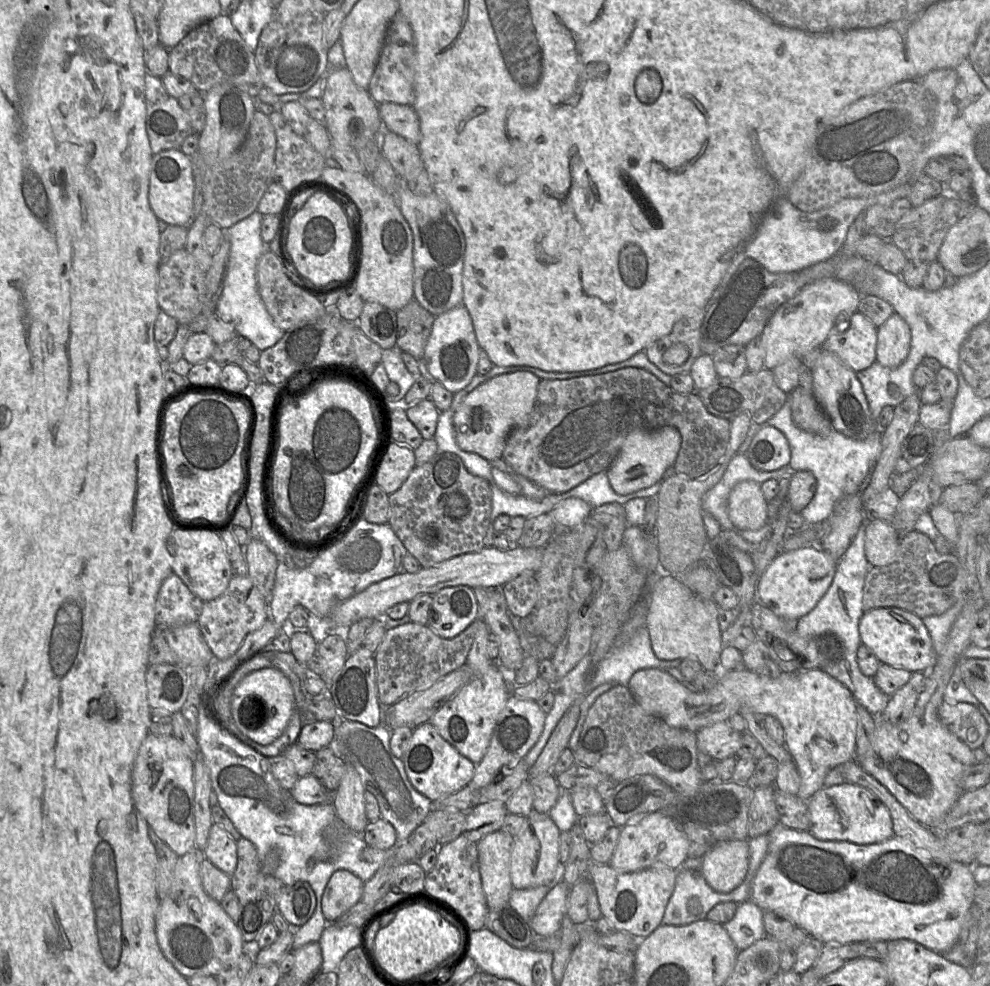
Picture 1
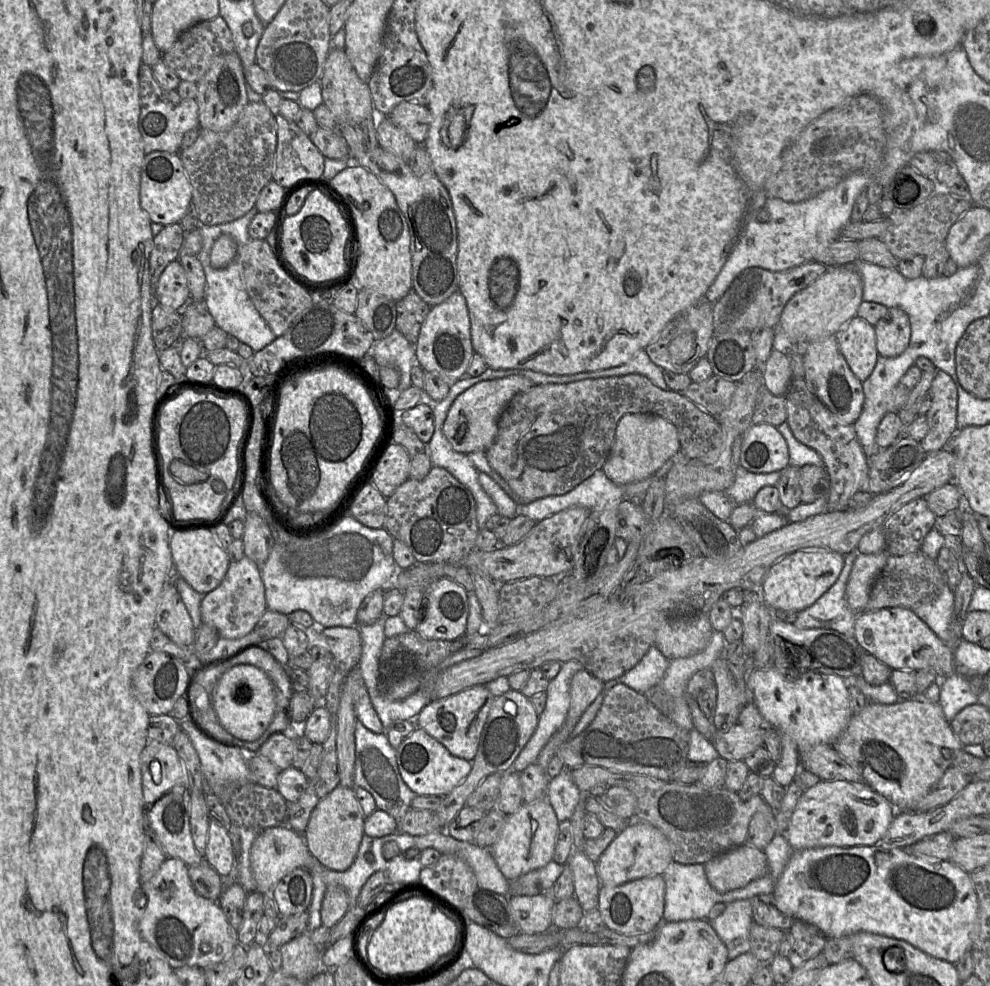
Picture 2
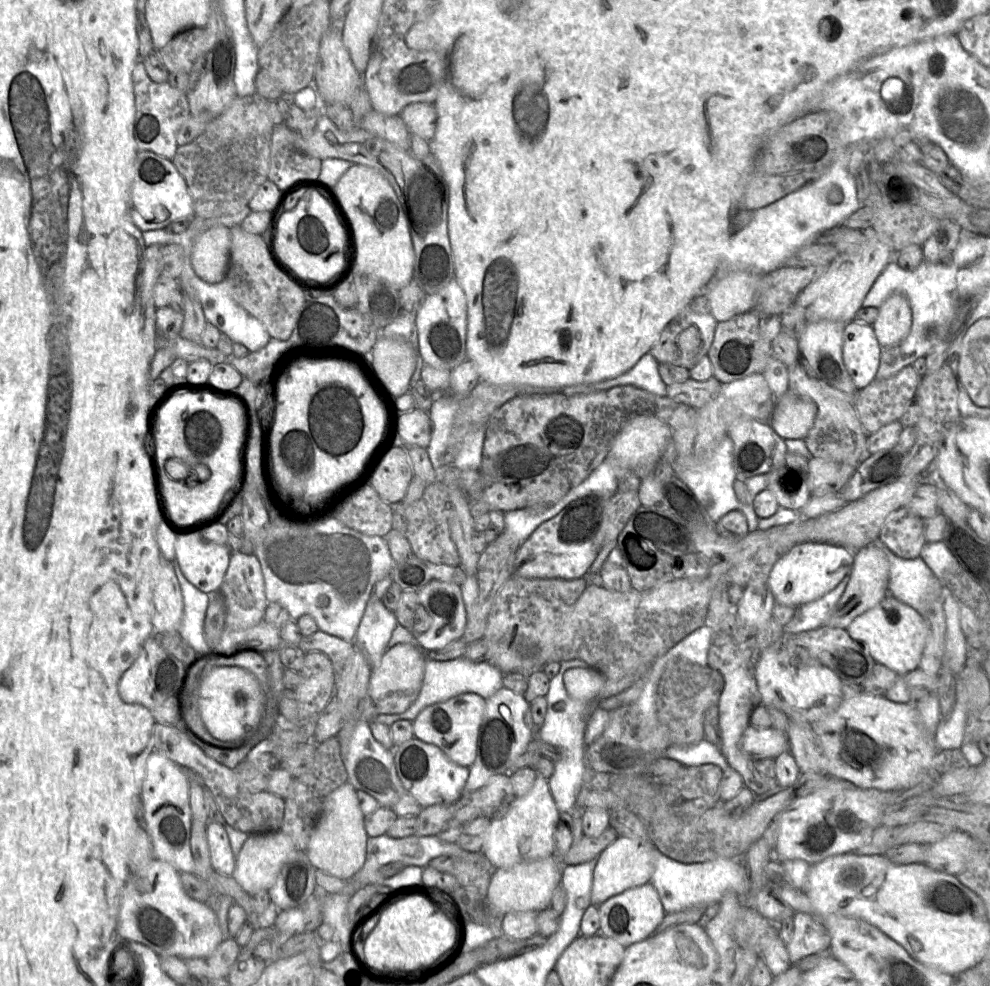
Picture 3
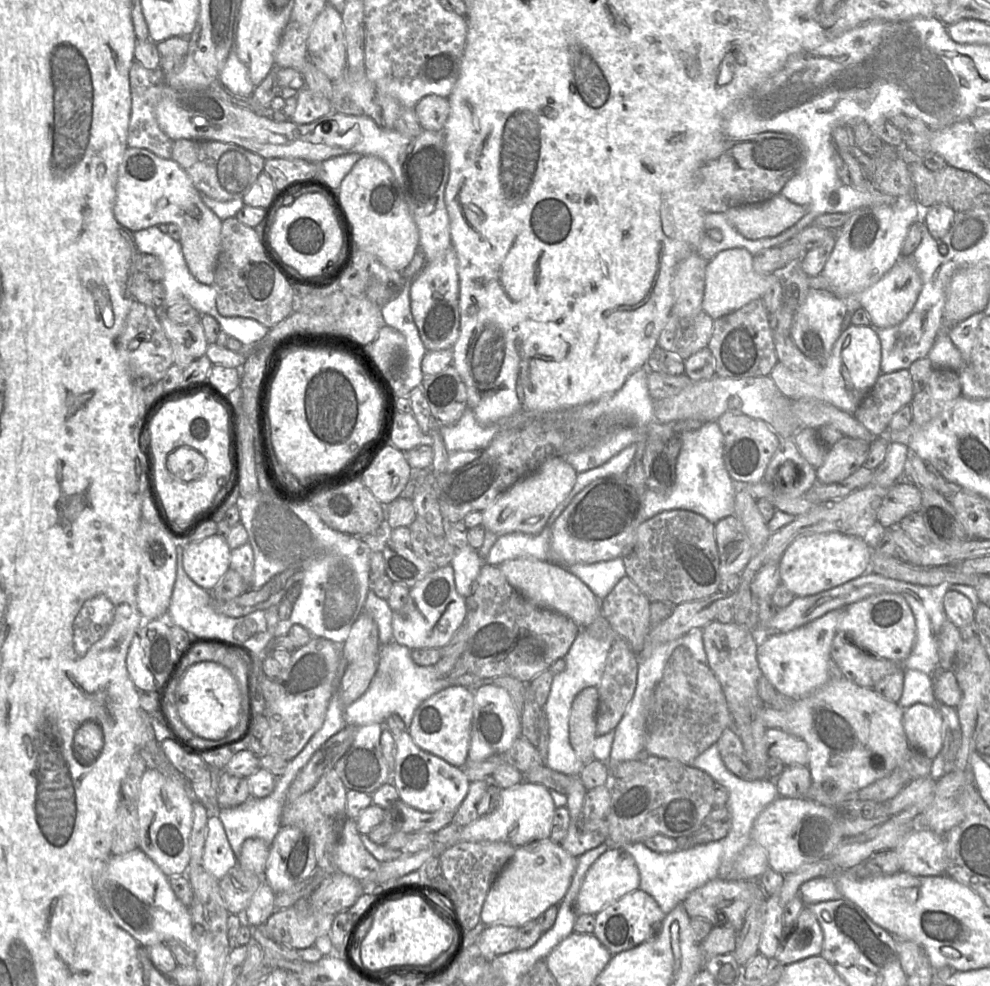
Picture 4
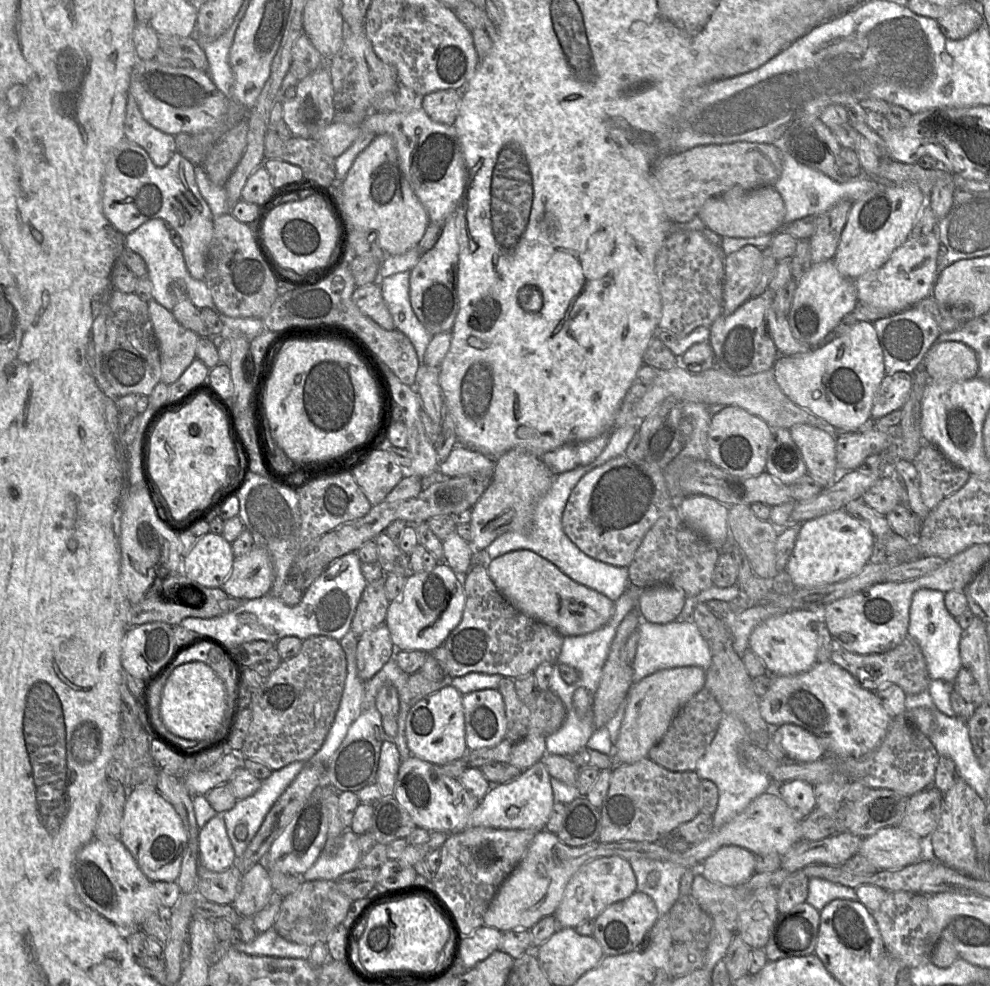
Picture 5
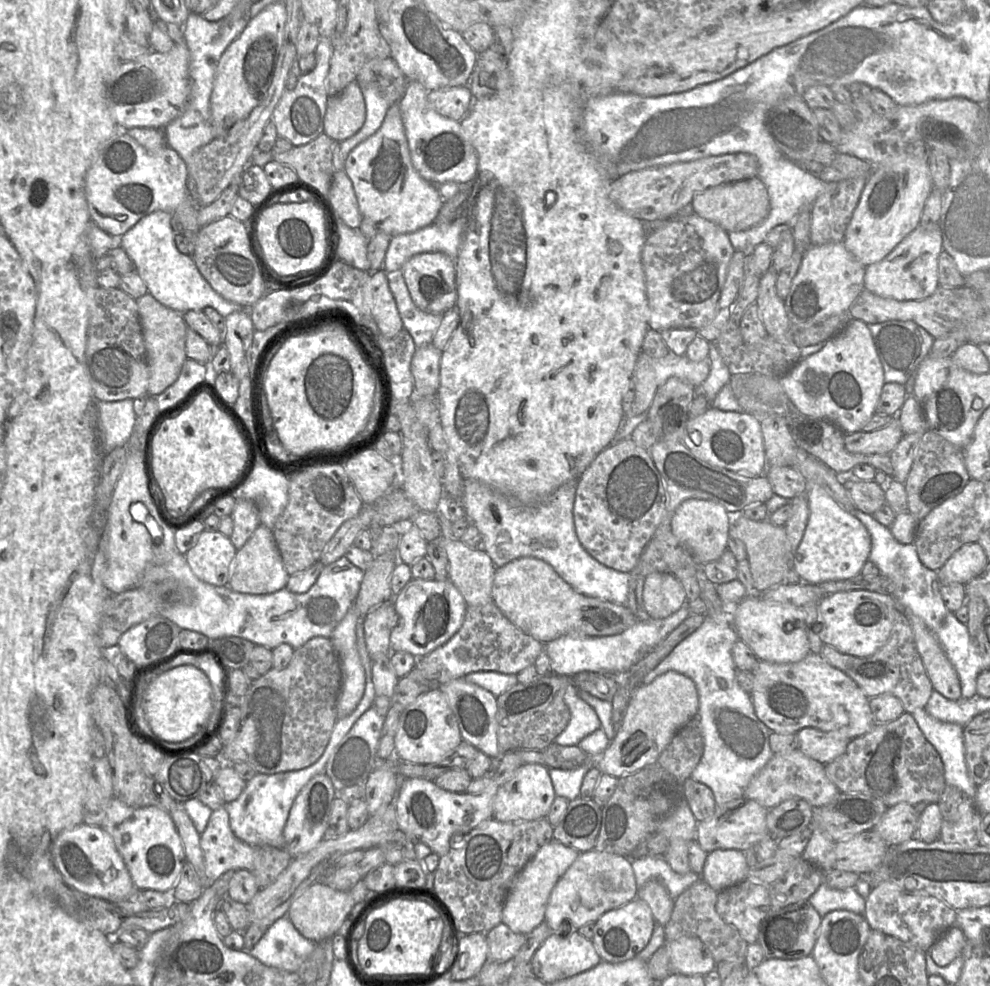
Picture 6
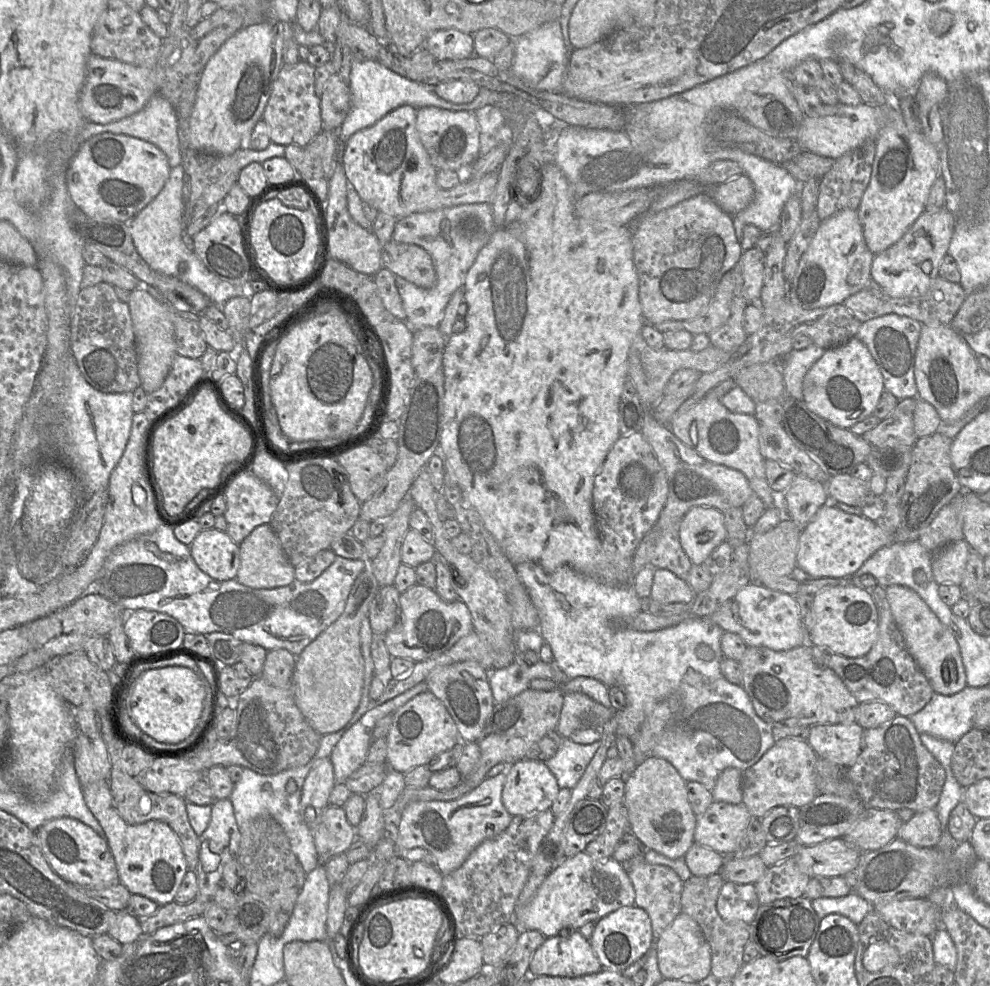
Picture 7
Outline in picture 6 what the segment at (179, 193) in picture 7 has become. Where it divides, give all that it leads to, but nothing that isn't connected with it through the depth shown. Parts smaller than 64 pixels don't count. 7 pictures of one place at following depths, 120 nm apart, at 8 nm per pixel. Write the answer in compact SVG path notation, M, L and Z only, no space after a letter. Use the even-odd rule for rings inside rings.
M158 210L140 219L132 228L118 239L118 245L133 261L135 270L144 281L150 293L162 305L180 314L188 311L203 311L212 307L223 317L243 310L238 304L227 301L213 290L199 272L190 255L182 254L174 242L171 227L172 214Z

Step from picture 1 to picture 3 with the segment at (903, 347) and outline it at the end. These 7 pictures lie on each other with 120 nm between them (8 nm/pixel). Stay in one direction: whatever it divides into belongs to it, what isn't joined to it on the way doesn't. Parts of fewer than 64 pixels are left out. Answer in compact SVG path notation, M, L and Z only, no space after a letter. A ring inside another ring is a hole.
M900 293L889 296L878 308L872 327L882 348L901 343L909 334L912 311L908 299Z

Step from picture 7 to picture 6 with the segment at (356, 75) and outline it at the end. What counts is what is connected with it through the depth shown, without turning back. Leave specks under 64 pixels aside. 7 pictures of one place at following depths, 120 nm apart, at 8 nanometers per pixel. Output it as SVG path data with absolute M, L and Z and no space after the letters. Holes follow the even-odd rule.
M377 85L360 86L364 96L366 118L361 129L352 137L340 142L341 160L345 161L349 153L362 141L373 135L382 125L390 107L380 94Z

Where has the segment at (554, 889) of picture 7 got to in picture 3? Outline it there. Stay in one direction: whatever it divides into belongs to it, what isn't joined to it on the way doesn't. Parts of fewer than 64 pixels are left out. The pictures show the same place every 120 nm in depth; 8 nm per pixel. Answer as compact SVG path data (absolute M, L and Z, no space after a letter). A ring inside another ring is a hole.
M619 836L597 858L593 872L591 902L599 906L616 894L650 882L654 872L654 849L650 840Z

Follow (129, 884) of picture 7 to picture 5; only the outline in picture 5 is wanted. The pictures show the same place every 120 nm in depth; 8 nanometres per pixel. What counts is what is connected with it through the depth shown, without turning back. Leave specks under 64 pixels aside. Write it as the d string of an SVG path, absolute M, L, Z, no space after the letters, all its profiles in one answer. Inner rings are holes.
M150 785L129 789L121 823L120 841L143 874L152 882L175 882L188 847L188 835L173 806Z

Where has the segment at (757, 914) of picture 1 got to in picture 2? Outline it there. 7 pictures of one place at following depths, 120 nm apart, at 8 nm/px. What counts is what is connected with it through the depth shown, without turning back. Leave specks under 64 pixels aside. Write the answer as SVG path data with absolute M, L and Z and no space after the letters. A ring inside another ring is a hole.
M752 898L727 903L725 910L709 920L728 950L728 961L750 951L750 927L753 923Z

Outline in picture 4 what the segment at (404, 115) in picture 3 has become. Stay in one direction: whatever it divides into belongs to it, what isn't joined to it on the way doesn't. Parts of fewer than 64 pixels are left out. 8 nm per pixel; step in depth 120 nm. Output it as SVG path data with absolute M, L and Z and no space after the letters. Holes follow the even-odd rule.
M435 94L424 96L414 106L422 130L443 131L449 115L449 100Z

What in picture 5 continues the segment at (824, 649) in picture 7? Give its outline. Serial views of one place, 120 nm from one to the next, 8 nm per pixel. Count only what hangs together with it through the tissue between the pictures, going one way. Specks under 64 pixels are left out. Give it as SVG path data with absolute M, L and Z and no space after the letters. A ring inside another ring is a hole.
M909 635L896 647L881 654L860 655L844 649L832 638L831 660L848 671L866 690L876 692L886 685L897 685L905 695L916 695L927 691L930 678L925 657L919 644Z

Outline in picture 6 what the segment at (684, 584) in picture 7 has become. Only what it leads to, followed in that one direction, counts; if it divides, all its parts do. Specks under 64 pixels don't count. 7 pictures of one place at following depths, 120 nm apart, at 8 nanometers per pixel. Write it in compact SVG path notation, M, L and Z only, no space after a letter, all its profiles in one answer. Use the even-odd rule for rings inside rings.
M653 572L645 578L642 609L647 617L666 618L686 602L685 589L673 574Z

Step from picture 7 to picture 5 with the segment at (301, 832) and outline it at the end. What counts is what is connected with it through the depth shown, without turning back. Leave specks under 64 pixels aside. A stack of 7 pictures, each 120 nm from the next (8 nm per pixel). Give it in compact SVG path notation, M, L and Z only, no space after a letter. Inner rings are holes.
M349 630L339 643L346 659L346 678L339 708L321 749L308 761L326 764L340 746L352 723L364 711L364 682L357 674L356 647L358 637ZM296 761L279 770L273 771L271 776L261 780L262 784L257 792L248 798L238 800L231 810L225 812L222 815L236 858L240 858L246 851L247 847L258 833L270 809L287 789L287 787L294 781L300 771L304 768L305 763L306 762L303 761ZM238 825L246 825L247 827L247 837L244 840L238 840L235 836L234 830Z

